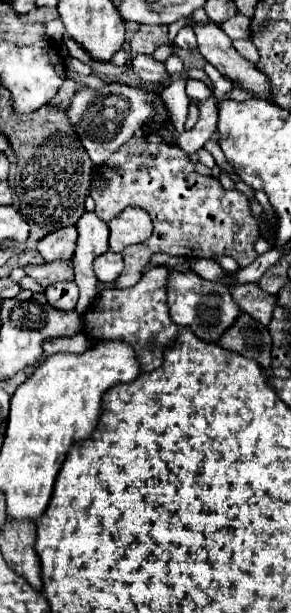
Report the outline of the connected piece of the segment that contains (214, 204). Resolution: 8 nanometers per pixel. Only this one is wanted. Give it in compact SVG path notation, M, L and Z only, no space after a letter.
M158 134L130 138L128 146L122 146L118 154L96 170L108 180L106 190L90 190L98 218L114 218L124 208L134 206L146 210L154 222L154 232L148 240L124 250L124 272L112 282L114 288L128 288L140 280L142 268L154 252L188 258L232 256L242 268L258 258L254 244L262 234L250 212L248 198L242 192L238 194L238 190L222 190L212 176L200 176L190 156L176 144L164 142Z

